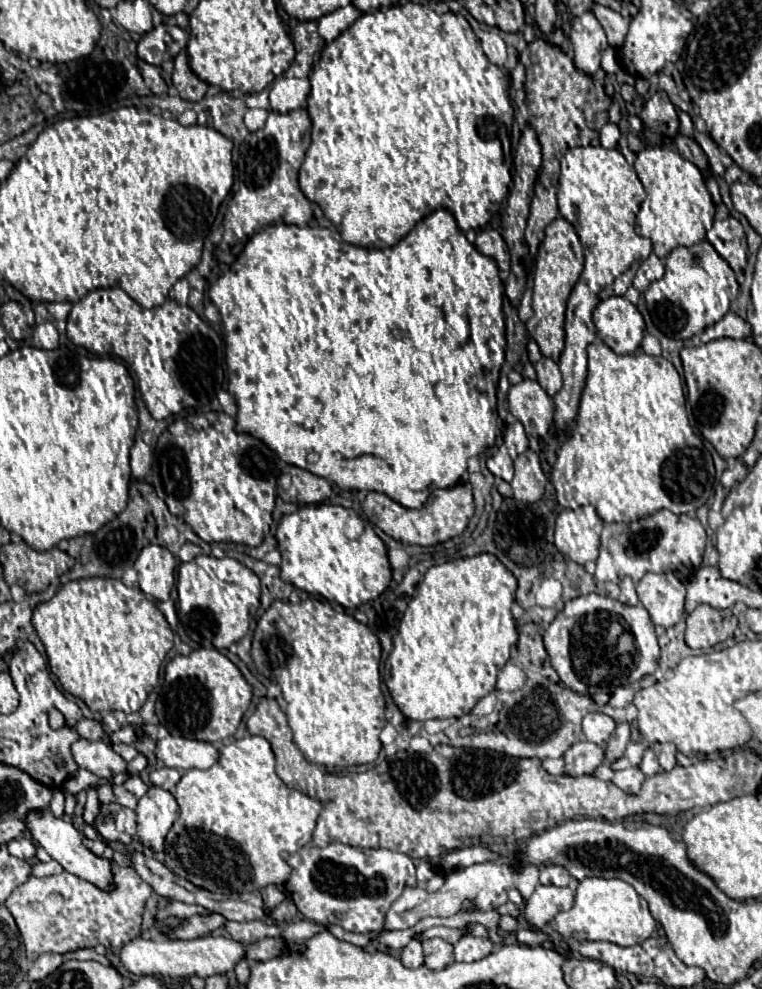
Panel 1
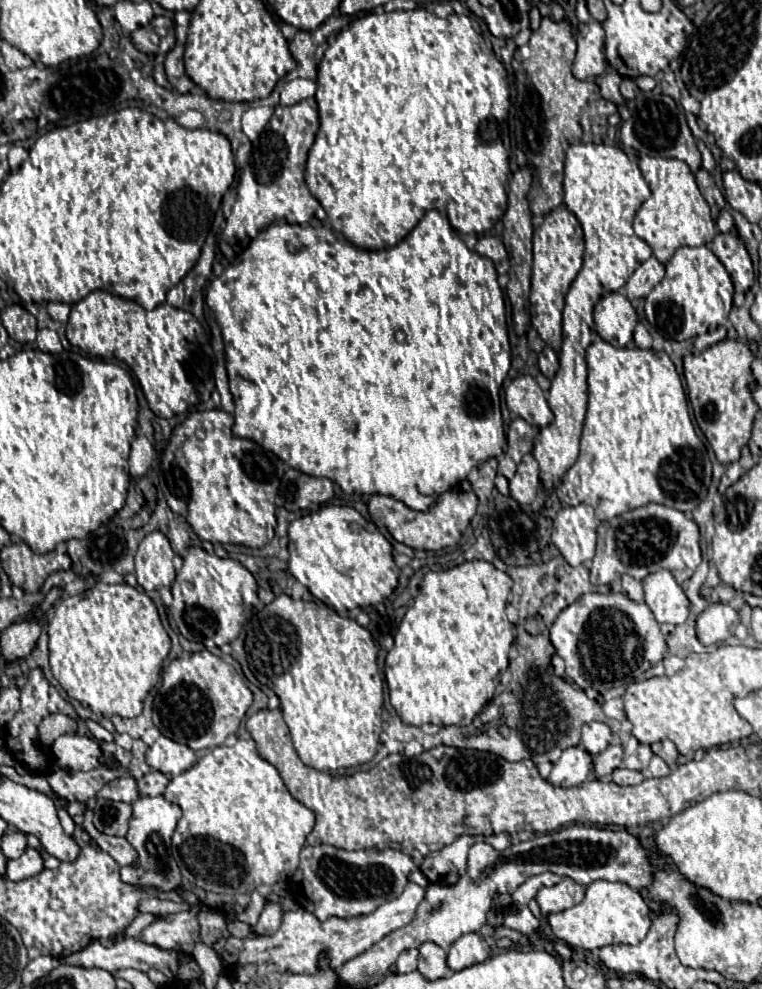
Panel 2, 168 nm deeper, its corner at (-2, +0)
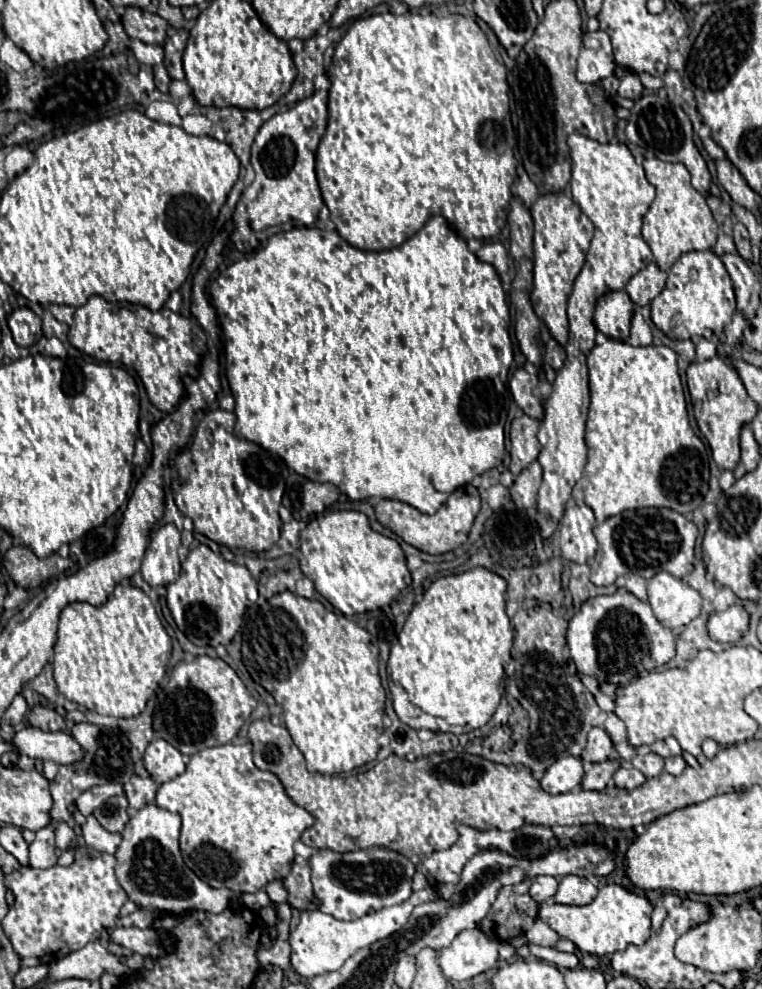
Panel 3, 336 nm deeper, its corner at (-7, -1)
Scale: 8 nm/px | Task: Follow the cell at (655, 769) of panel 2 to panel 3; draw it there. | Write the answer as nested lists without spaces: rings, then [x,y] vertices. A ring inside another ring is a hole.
[[[678,755],[678,757],[668,757],[664,769],[672,775],[680,775],[684,771],[684,767],[686,767],[686,761],[682,759],[682,755]]]

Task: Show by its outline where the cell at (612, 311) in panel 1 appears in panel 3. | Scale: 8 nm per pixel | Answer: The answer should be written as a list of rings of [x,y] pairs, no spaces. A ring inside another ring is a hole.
[[[610,291],[596,301],[594,309],[594,325],[608,337],[626,341],[630,335],[630,319],[634,313],[634,305],[626,291]]]

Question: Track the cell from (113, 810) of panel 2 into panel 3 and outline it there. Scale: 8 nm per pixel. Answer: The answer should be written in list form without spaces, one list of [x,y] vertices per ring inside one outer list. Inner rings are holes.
[[[112,797],[110,801],[106,801],[104,805],[100,805],[94,811],[94,817],[98,819],[98,823],[110,831],[110,833],[120,833],[122,827],[128,821],[128,803],[126,797]]]

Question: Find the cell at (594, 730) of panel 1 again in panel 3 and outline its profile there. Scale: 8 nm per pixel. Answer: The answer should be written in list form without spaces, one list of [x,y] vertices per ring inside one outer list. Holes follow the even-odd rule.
[[[594,727],[588,735],[588,745],[584,749],[584,761],[590,761],[590,763],[602,763],[602,761],[608,761],[610,759],[610,753],[612,753],[614,745],[612,745],[612,739],[608,737],[608,733],[600,727]]]

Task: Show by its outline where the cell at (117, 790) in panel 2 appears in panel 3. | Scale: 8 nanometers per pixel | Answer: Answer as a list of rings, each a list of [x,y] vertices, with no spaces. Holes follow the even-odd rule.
[[[106,783],[106,785],[98,785],[92,787],[88,791],[84,791],[78,799],[76,799],[76,807],[82,815],[90,815],[96,807],[100,807],[100,803],[104,803],[106,799],[110,799],[112,795],[122,795],[124,789],[120,783]]]

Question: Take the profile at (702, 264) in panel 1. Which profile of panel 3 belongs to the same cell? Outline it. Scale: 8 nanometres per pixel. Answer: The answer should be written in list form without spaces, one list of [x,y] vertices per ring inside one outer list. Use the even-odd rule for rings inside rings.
[[[712,251],[684,253],[672,265],[664,291],[650,305],[654,325],[670,339],[690,339],[694,335],[702,335],[706,339],[722,337],[724,327],[736,311],[732,280],[720,257]]]

